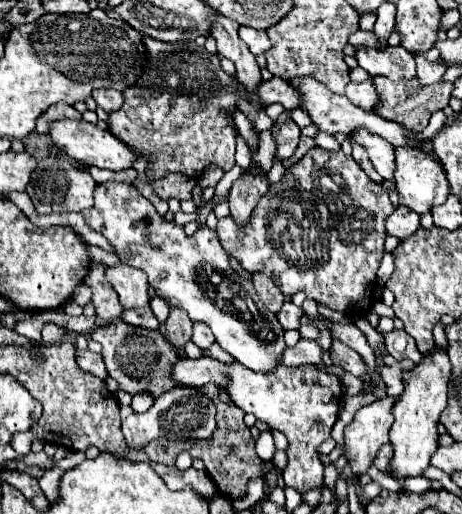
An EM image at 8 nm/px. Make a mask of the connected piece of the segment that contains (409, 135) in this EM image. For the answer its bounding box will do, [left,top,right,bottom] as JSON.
[292,77,428,149]

